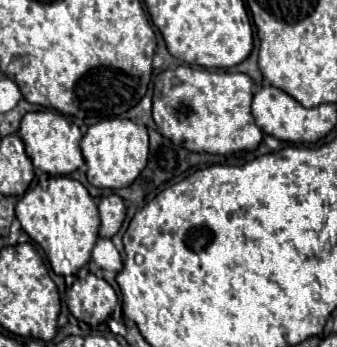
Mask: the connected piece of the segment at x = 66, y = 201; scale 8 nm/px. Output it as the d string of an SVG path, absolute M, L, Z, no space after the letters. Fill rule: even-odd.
M35 176L24 196L16 204L16 218L22 230L46 252L46 258L58 276L76 274L90 262L92 248L98 240L98 208L88 190L71 176Z

